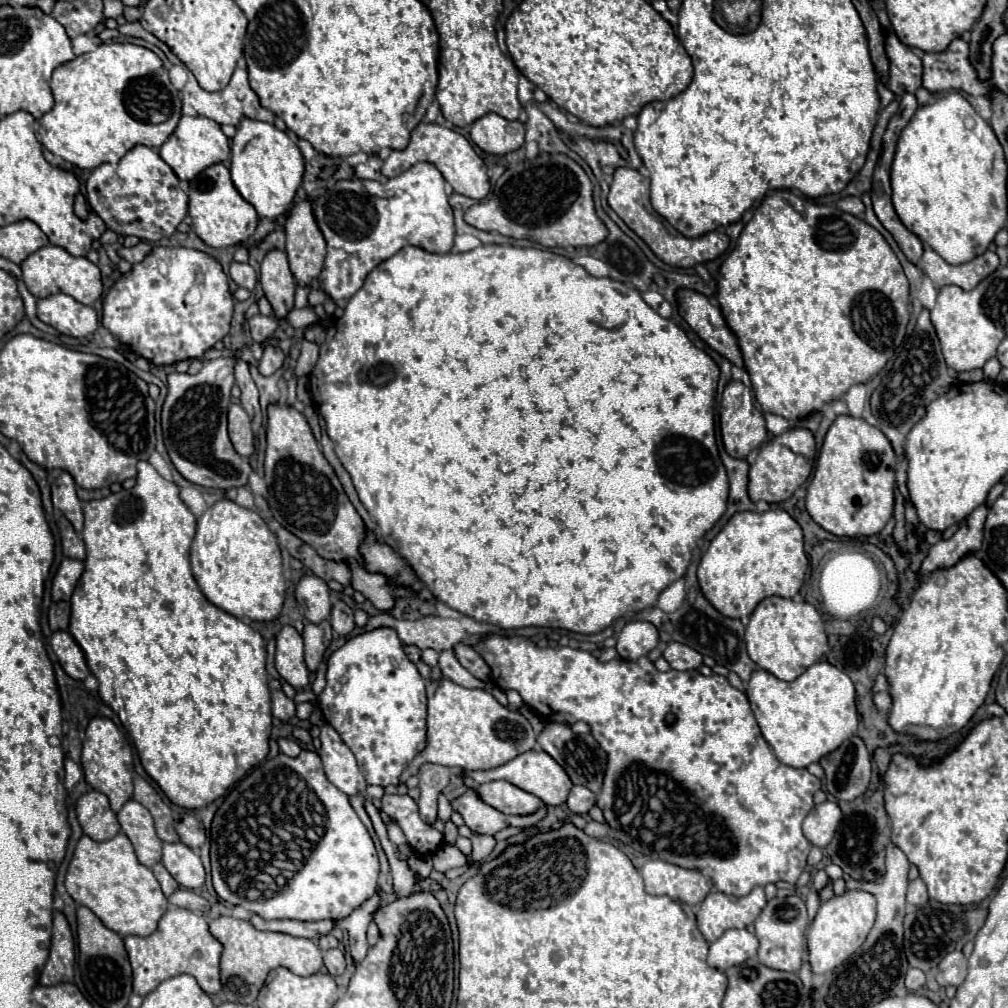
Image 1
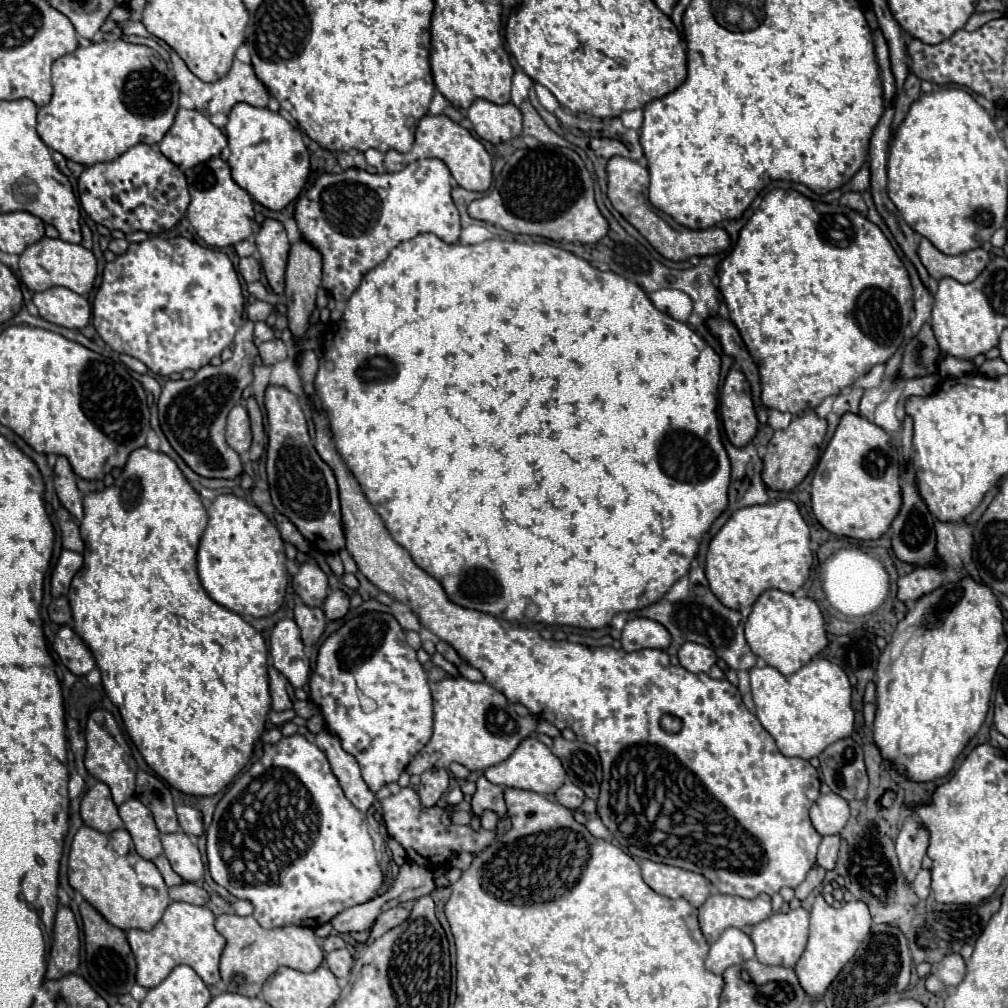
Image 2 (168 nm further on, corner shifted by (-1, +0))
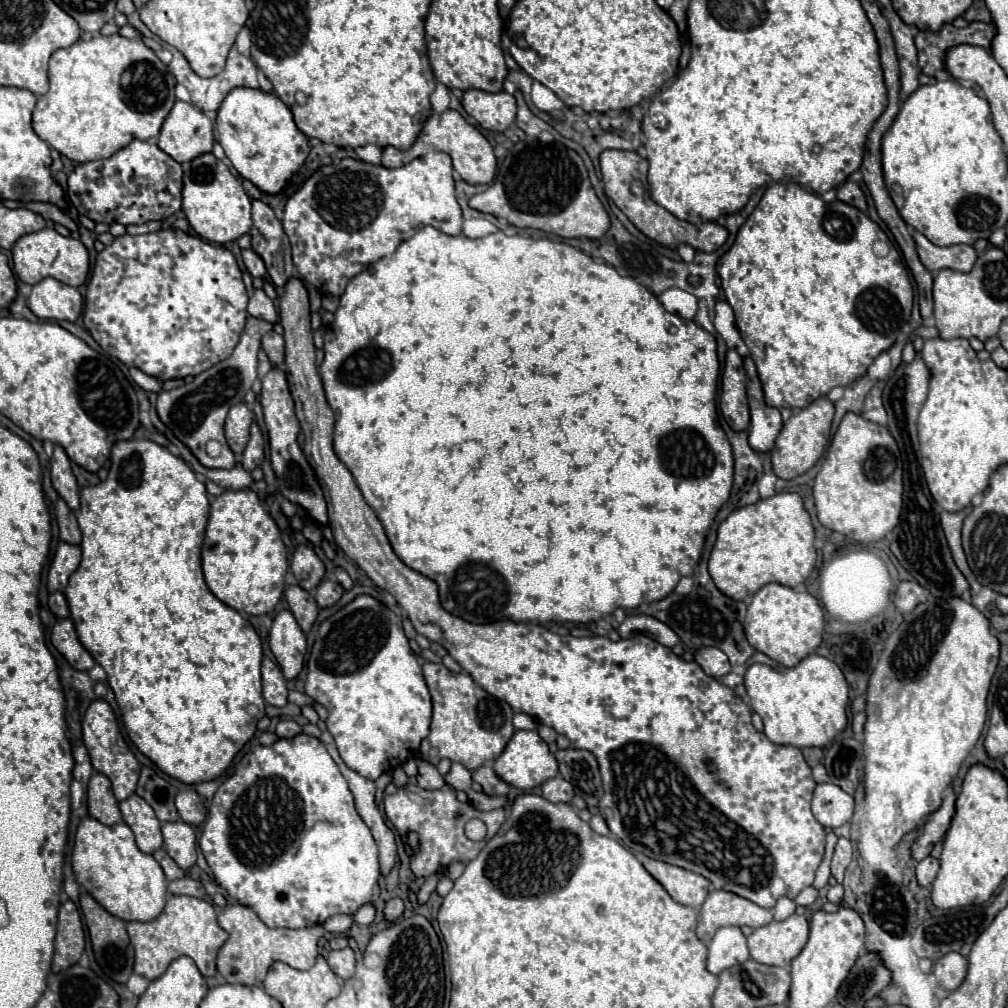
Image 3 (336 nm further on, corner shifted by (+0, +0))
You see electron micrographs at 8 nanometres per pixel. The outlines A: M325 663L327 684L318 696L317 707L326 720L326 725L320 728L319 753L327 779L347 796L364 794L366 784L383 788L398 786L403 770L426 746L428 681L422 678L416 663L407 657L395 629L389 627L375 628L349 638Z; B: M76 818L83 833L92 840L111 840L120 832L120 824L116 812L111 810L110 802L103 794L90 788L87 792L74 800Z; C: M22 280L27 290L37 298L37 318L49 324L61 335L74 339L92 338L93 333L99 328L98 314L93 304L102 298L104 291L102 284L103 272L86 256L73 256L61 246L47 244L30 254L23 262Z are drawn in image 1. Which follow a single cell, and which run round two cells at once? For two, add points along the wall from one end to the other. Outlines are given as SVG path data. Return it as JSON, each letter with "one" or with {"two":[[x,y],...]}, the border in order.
{"A":{"two":[[326,725],[329,724],[352,751],[358,769],[366,783]]},"B":"one","C":{"two":[[37,299],[62,291],[91,306]]}}

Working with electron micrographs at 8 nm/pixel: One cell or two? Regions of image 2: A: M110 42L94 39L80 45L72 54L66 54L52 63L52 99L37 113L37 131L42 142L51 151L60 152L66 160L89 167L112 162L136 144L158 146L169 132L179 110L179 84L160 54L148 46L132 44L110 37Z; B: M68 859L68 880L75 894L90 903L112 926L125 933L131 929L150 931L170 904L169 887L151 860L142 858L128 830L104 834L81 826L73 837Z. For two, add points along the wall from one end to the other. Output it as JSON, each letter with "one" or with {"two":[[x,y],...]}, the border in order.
{"A":"one","B":"one"}

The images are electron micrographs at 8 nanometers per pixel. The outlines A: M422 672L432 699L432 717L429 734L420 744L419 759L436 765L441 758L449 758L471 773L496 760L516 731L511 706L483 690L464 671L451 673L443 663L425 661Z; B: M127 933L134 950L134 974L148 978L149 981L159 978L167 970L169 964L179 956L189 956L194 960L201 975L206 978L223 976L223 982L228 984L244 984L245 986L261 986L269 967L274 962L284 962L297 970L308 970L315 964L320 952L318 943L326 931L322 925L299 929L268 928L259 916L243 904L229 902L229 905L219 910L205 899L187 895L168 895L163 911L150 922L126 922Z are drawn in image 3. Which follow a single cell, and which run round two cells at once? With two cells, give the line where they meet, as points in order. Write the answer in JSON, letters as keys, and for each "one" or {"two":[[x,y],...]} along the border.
{"A":"one","B":{"two":[[218,912],[216,915],[217,923],[227,936],[216,953],[215,966],[217,975]]}}

